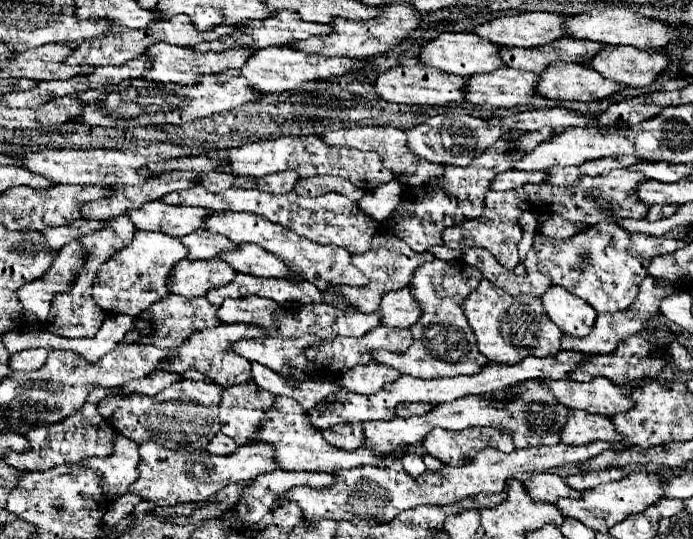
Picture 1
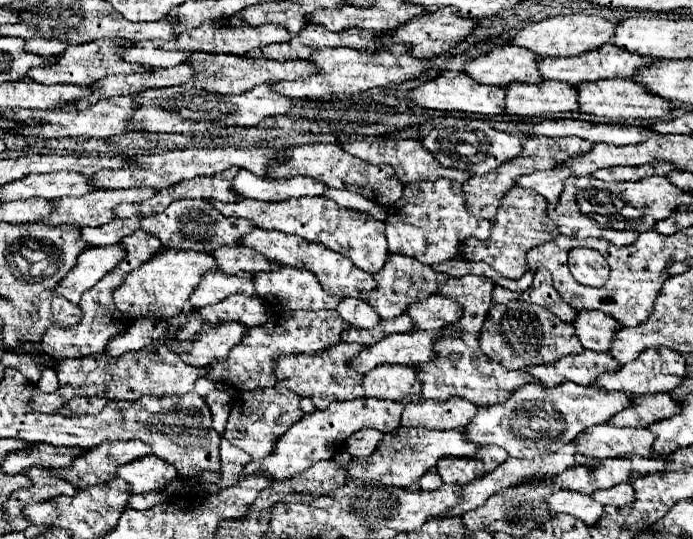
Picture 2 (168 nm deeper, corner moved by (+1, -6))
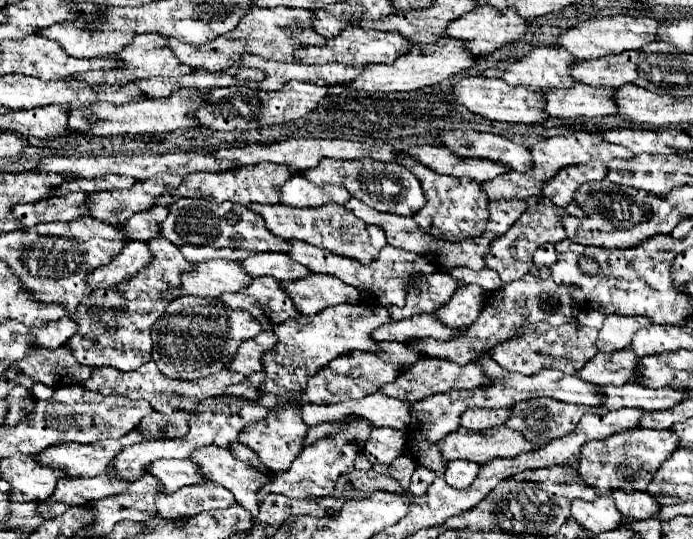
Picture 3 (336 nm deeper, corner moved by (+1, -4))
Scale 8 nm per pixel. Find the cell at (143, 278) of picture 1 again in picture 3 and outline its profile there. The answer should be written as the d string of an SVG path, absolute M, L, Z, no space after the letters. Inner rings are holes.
M212 259L196 263L194 267L196 267L194 273L182 275L180 289L170 289L172 297L196 295L196 297L218 299L222 293L236 293L244 289L244 285L252 283L252 277L244 273L240 261Z

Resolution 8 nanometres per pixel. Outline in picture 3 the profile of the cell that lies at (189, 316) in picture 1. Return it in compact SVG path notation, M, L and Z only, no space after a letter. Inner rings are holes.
M262 331L258 337L244 341L244 345L238 349L236 357L232 359L230 369L240 371L244 375L262 371L262 357L274 345L276 345L276 335L272 331Z

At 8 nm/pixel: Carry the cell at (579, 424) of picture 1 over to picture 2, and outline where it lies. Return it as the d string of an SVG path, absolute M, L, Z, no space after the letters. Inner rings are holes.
M596 425L582 431L572 443L576 443L576 463L592 467L594 461L616 457L616 455L640 455L656 457L650 453L654 435L646 429Z

